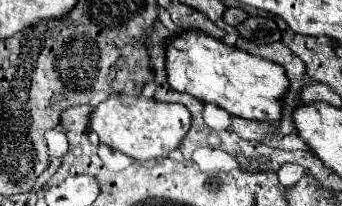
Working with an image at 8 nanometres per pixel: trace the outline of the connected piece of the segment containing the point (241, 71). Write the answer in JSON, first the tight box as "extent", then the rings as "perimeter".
{"extent":[166,30,290,124],"perimeter":[[[186,30],[168,42],[166,72],[168,82],[176,92],[184,92],[202,102],[216,104],[232,116],[270,124],[280,122],[282,98],[290,88],[288,76],[280,64],[252,56],[204,32],[192,30]]]}

